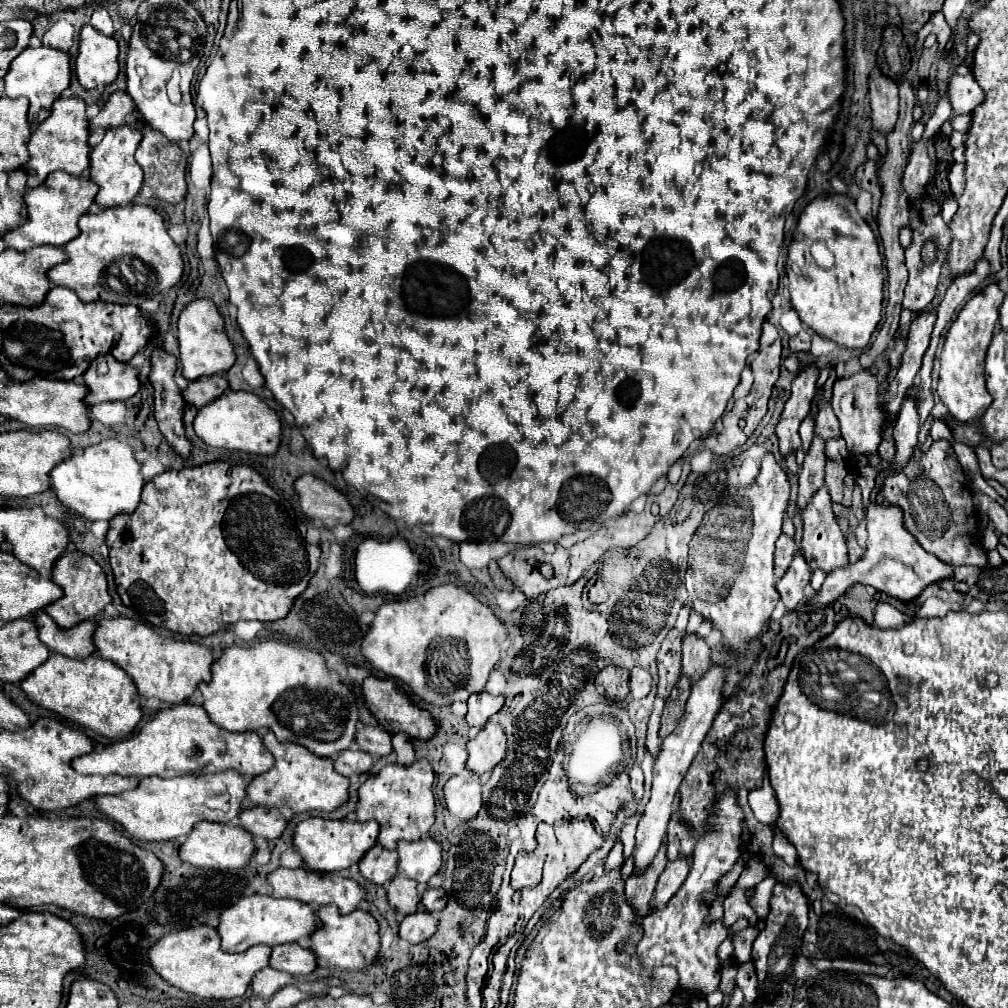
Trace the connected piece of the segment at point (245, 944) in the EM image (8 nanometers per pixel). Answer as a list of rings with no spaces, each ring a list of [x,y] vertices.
[[[251,894],[241,898],[237,904],[225,908],[219,914],[217,932],[221,936],[221,948],[225,952],[245,952],[255,944],[287,944],[309,936],[321,926],[315,910],[309,904],[301,904],[293,898],[273,898],[265,894]]]

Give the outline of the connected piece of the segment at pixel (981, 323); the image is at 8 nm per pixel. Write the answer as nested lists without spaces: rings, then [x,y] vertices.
[[[991,282],[961,308],[945,336],[937,394],[947,406],[949,414],[963,424],[977,422],[985,408],[989,408],[991,404],[991,396],[985,388],[985,352],[989,348],[993,328],[999,320],[999,308],[1003,304],[1003,298],[1005,294],[1001,292],[1001,288],[995,282]]]

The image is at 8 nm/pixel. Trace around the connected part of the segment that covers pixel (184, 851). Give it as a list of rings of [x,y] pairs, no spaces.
[[[197,822],[187,836],[187,840],[179,846],[179,856],[187,864],[199,866],[199,868],[217,868],[223,871],[235,871],[243,868],[251,854],[253,854],[253,836],[243,830],[237,822],[229,824],[217,824],[217,822]]]

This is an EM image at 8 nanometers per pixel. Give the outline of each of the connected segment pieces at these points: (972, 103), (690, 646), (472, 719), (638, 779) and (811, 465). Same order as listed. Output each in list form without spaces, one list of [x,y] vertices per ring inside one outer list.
[[[971,74],[967,76],[951,76],[947,84],[947,98],[951,102],[953,114],[971,114],[977,104],[983,100],[983,90],[973,80]]]
[[[697,634],[685,636],[683,638],[683,676],[695,682],[707,672],[709,664],[711,664],[711,650],[707,642]]]
[[[487,692],[473,694],[469,698],[469,712],[465,716],[465,722],[469,728],[481,728],[487,724],[487,720],[497,714],[503,706],[503,696],[491,696]]]
[[[637,762],[629,770],[629,780],[631,780],[631,790],[633,790],[635,798],[641,800],[643,798],[643,770]]]
[[[815,434],[811,448],[805,454],[803,468],[799,472],[799,496],[797,496],[799,510],[807,506],[813,492],[821,488],[825,482],[825,444],[827,440]]]

